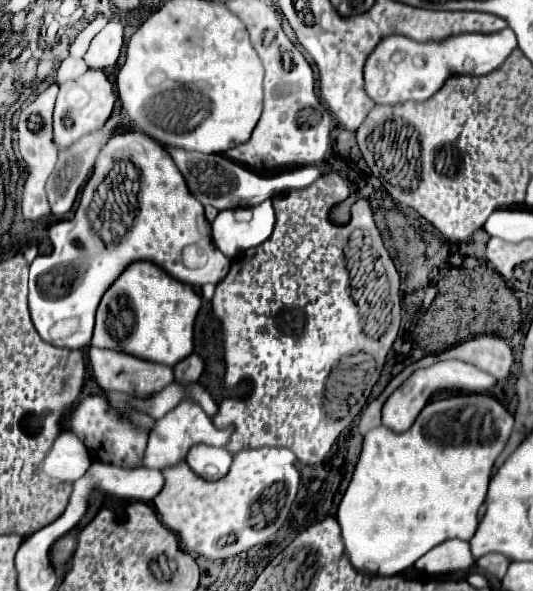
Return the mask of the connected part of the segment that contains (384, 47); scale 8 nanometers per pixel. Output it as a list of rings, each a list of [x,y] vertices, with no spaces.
[[[509,27],[497,34],[455,34],[443,40],[427,42],[391,34],[377,44],[377,50],[373,50],[365,62],[365,92],[375,104],[399,104],[407,100],[423,102],[439,92],[451,76],[489,74],[501,66],[516,47],[516,35]]]

